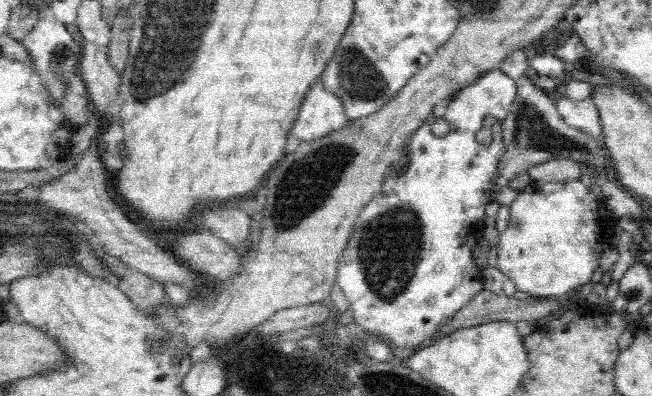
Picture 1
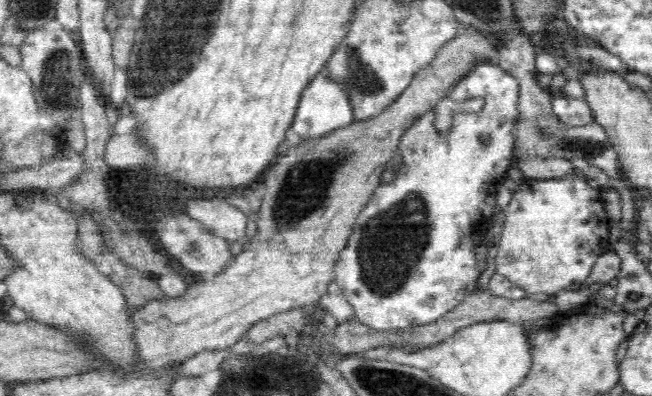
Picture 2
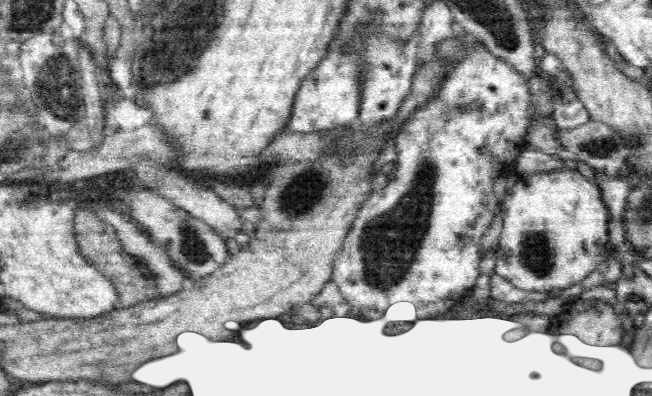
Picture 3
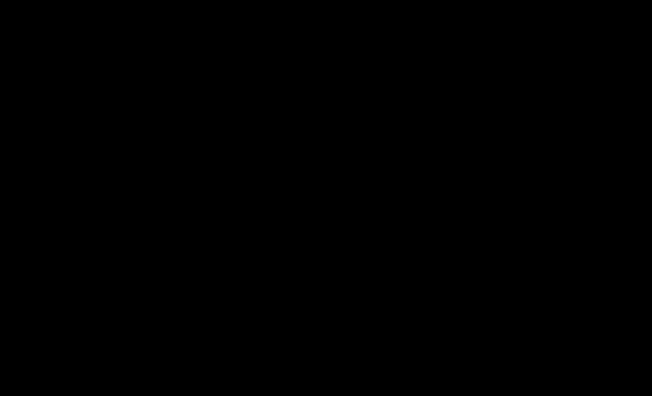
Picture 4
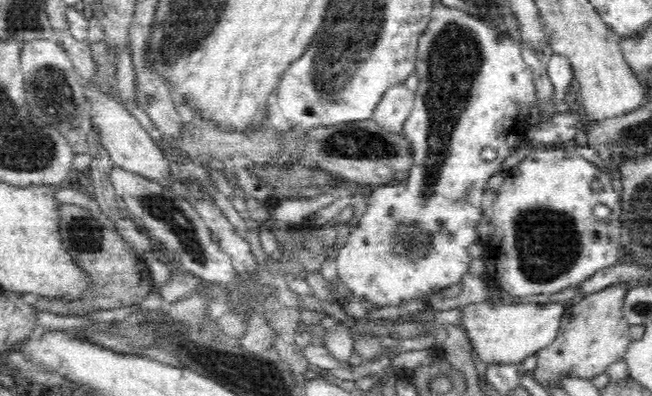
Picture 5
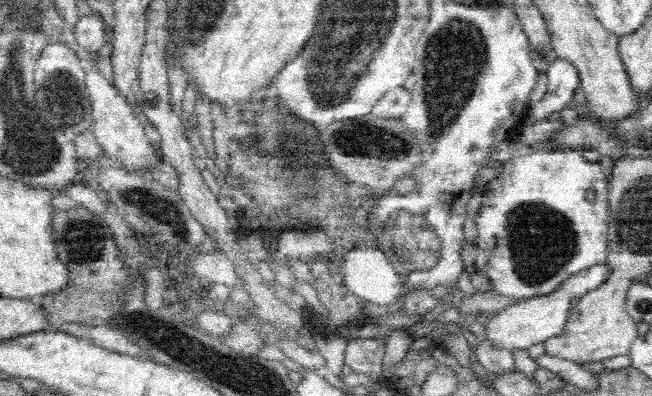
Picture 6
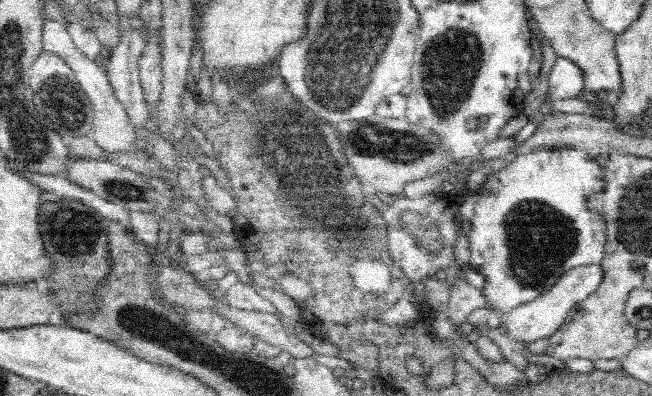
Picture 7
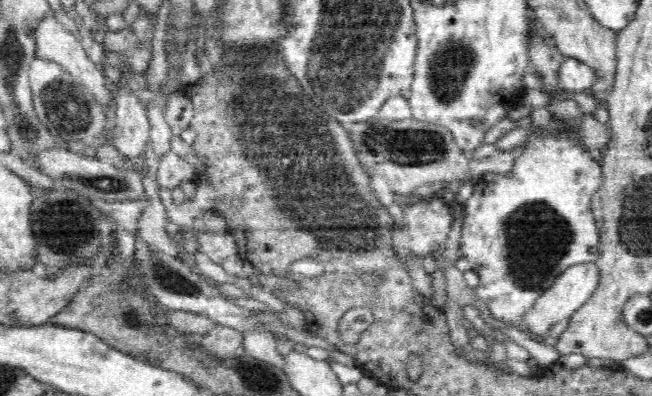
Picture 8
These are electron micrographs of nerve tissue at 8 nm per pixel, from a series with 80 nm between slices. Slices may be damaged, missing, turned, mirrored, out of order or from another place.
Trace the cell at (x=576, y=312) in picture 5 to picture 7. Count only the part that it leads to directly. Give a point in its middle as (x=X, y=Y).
(x=651, y=206)

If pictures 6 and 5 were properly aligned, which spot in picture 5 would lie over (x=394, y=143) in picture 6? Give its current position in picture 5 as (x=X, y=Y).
(x=401, y=147)

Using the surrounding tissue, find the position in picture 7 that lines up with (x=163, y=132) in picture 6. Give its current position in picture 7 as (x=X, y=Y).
(x=164, y=132)

